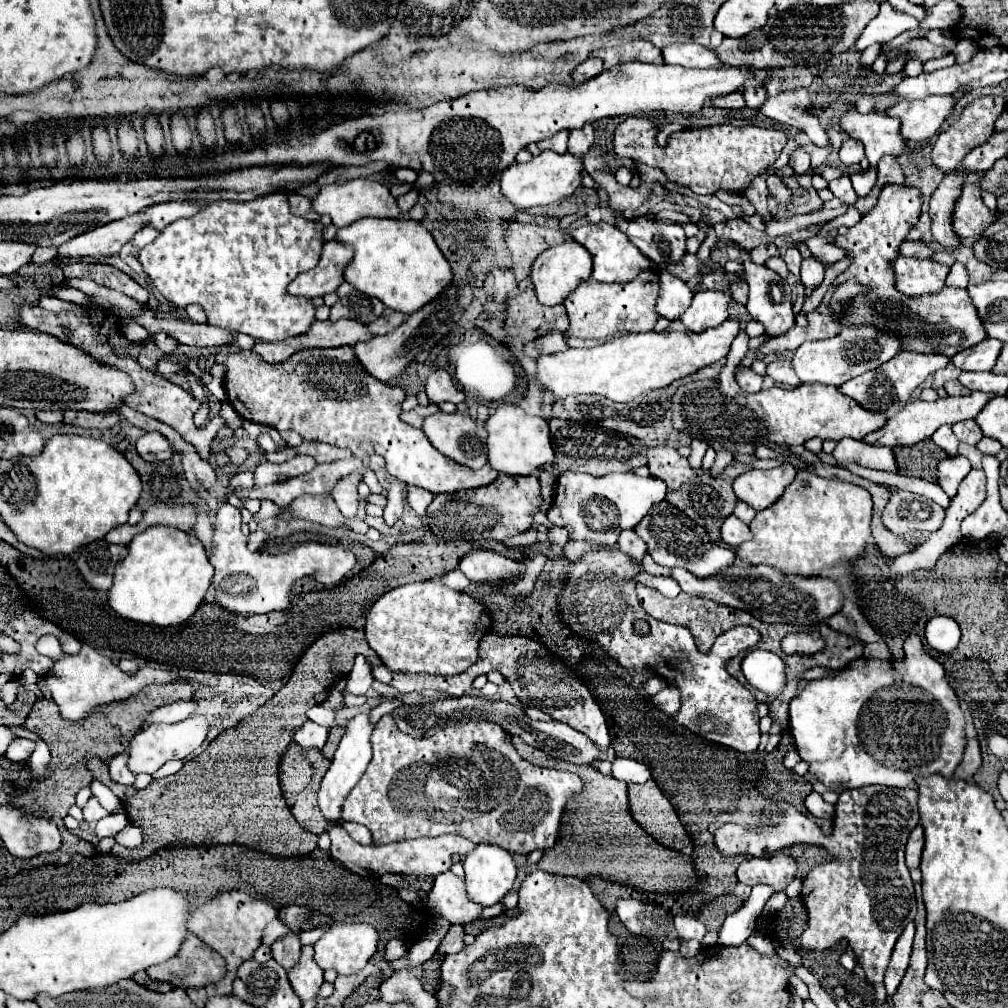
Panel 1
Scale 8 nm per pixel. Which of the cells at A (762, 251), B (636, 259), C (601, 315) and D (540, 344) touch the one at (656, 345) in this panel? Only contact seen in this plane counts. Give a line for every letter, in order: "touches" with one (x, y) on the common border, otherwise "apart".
A: apart
B: apart
C: touches (632, 331)
D: touches (550, 353)

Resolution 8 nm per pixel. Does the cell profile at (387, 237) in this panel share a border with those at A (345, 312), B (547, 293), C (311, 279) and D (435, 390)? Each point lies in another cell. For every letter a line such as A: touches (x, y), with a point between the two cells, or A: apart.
A: touches (368, 295)
B: apart
C: touches (349, 260)
D: apart

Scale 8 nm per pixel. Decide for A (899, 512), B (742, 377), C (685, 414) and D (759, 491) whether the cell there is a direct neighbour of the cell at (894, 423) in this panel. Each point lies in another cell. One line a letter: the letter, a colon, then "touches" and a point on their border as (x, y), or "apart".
A: apart
B: apart
C: touches (875, 430)
D: apart

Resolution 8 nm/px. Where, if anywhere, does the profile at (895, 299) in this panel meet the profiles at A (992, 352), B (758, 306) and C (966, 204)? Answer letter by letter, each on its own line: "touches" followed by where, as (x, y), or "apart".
A: touches (970, 347)
B: touches (784, 333)
C: apart

